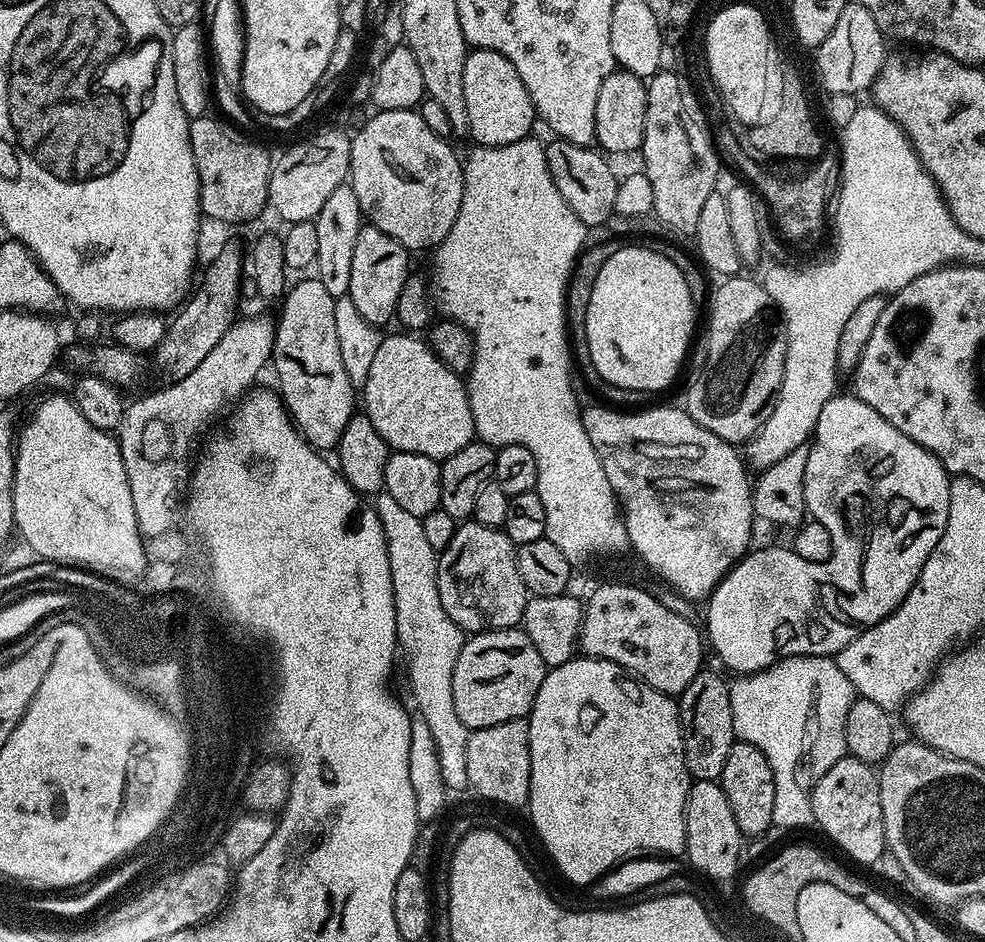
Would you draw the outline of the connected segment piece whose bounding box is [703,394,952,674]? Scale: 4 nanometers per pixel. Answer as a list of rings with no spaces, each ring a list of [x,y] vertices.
[[[837,394],[833,396],[826,406],[822,406],[822,414],[818,414],[816,429],[812,432],[812,439],[809,443],[809,457],[806,463],[804,480],[805,506],[810,513],[811,519],[822,522],[826,530],[830,530],[830,542],[832,543],[832,556],[826,562],[806,562],[806,558],[798,558],[787,547],[784,548],[760,548],[749,551],[742,559],[729,570],[726,579],[720,583],[719,588],[712,591],[712,595],[706,601],[708,613],[704,616],[703,627],[706,629],[706,640],[716,651],[716,656],[732,671],[732,674],[747,674],[749,672],[760,672],[775,664],[778,658],[785,656],[830,656],[835,657],[858,634],[862,634],[870,626],[882,622],[892,611],[901,604],[910,594],[926,558],[938,546],[938,538],[942,538],[942,530],[946,530],[946,518],[950,514],[950,486],[952,480],[950,474],[942,466],[942,462],[930,450],[918,446],[914,438],[906,438],[898,426],[890,426],[878,410],[866,406],[854,394]]]

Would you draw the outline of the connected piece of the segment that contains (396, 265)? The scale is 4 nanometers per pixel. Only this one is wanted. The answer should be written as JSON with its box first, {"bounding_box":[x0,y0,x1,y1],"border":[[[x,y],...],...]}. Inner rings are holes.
{"bounding_box":[346,223,410,326],"border":[[[365,223],[357,231],[356,241],[351,245],[352,259],[346,273],[346,295],[353,300],[366,322],[384,326],[392,315],[397,315],[404,284],[410,279],[410,253],[397,240],[390,238],[390,234],[382,234],[382,230],[370,223]]]}

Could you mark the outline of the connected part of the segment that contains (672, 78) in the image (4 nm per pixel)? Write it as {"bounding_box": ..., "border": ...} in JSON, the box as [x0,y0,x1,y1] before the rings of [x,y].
{"bounding_box":[639,70,722,237],"border":[[[661,70],[647,85],[648,105],[644,119],[644,141],[639,151],[644,152],[642,170],[650,178],[654,190],[655,219],[676,236],[695,237],[702,206],[712,192],[717,191],[716,175],[722,169],[713,144],[710,121],[704,117],[702,101],[693,85],[676,72]]]}

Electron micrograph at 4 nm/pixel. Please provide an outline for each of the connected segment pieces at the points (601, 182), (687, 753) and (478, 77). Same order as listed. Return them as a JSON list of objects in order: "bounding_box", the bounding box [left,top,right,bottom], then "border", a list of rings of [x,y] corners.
[{"bounding_box":[544,138,620,229],"border":[[[552,138],[544,144],[546,166],[550,170],[550,178],[554,178],[554,186],[558,194],[574,210],[574,214],[589,229],[607,225],[608,219],[616,210],[618,186],[620,180],[616,172],[607,164],[605,153],[592,146],[575,144],[569,140]]]},{"bounding_box":[678,670,737,781],"border":[[[702,670],[678,697],[680,729],[684,732],[684,761],[693,781],[719,781],[726,758],[737,739],[734,718],[730,710],[729,681],[716,672]]]},{"bounding_box":[462,48,537,148],"border":[[[478,48],[469,51],[464,69],[462,70],[462,90],[466,94],[466,114],[468,115],[468,130],[471,139],[476,139],[477,145],[485,148],[510,146],[510,142],[529,139],[533,135],[532,123],[537,123],[536,108],[532,104],[532,96],[526,90],[518,70],[510,61],[494,50]]]}]

